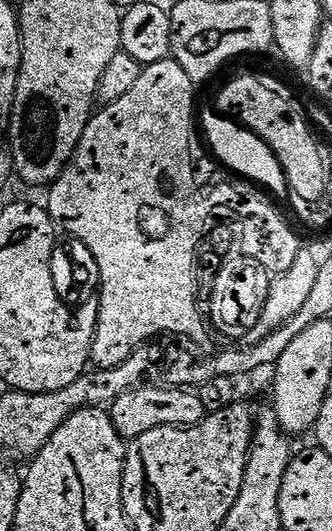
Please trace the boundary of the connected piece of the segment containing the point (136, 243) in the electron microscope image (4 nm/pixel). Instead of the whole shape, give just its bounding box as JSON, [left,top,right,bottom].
[46,58,204,370]

